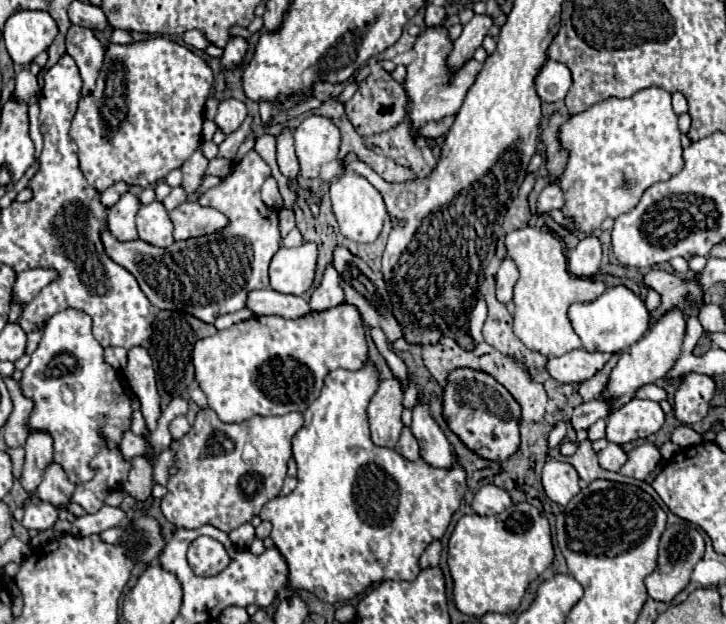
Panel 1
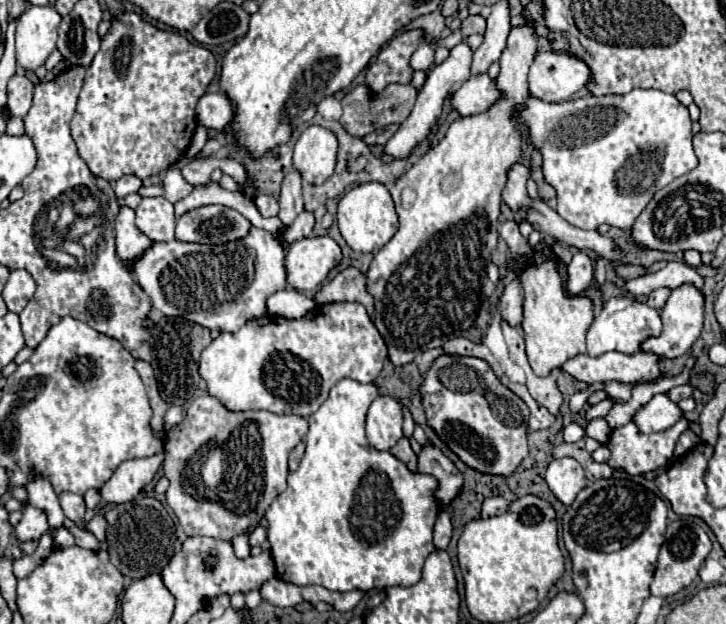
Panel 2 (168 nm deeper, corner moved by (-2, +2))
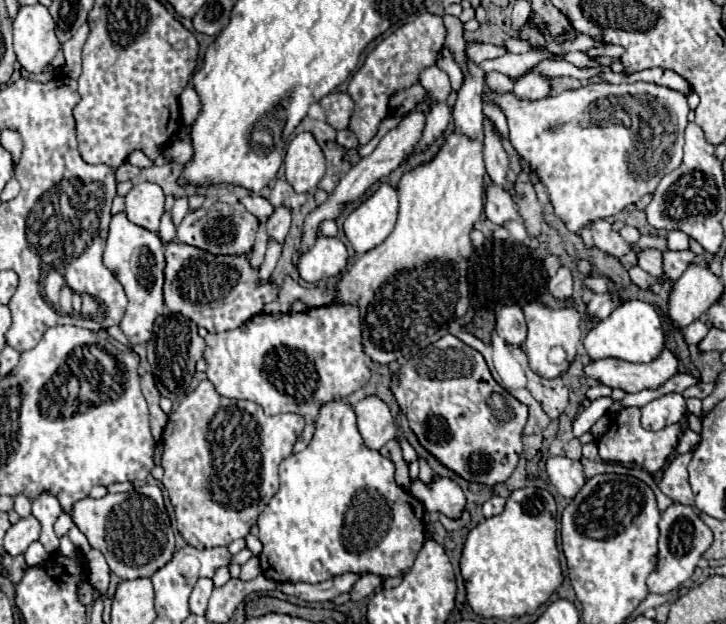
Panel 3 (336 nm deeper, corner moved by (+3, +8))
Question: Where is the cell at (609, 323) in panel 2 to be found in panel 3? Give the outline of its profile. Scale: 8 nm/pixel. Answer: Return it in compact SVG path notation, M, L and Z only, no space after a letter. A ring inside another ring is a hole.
M627 300L615 308L605 320L599 320L583 340L587 356L591 360L599 358L621 358L627 362L649 362L663 350L663 330L661 318L655 308L641 300Z

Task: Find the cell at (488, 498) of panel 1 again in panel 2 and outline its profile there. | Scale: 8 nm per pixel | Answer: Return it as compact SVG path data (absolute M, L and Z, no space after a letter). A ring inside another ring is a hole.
M494 496L494 498L488 498L484 500L482 504L482 518L490 518L490 516L498 516L498 514L504 514L508 510L510 502L500 498L500 496Z

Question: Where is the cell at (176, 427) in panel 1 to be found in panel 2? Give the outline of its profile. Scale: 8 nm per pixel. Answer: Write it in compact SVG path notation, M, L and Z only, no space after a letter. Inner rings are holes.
M170 406L168 408L168 412L166 412L166 416L164 416L164 424L166 424L166 430L162 432L162 434L156 434L158 438L164 438L166 436L166 432L174 426L174 424L180 424L184 420L184 414L182 414L182 408L178 408L178 406Z

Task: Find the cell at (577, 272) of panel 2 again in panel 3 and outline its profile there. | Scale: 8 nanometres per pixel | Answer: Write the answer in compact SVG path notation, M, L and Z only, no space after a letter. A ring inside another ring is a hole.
M561 266L557 270L557 274L551 278L551 284L549 284L549 292L555 296L555 298L569 298L573 294L573 274L567 266Z

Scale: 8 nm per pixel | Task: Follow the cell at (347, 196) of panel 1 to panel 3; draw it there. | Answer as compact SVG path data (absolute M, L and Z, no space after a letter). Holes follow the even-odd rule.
M381 182L379 188L361 202L343 222L343 232L351 242L357 254L381 244L395 228L399 212L397 190L387 182Z

